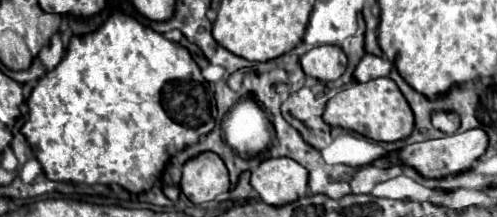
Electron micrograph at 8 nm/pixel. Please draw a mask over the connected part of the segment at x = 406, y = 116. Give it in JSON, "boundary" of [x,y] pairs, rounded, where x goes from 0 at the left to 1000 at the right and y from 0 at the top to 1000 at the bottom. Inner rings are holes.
{"boundary":[[[765,355],[740,382],[708,382],[704,401],[680,419],[660,475],[652,512],[652,558],[664,585],[688,585],[700,604],[716,604],[761,659],[789,659],[817,641],[833,594],[833,530],[813,438],[797,401],[797,382],[781,355]]]}

